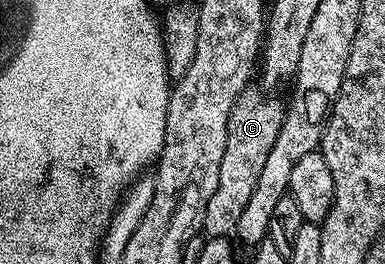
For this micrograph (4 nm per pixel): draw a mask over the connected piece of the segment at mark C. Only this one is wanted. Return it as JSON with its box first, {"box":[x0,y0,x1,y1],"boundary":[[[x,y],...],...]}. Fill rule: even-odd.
{"box":[203,86,284,237],"boundary":[[[255,86],[246,88],[237,98],[229,114],[229,134],[225,154],[221,157],[221,174],[217,174],[217,190],[213,190],[213,198],[209,198],[205,206],[203,232],[208,237],[230,237],[234,233],[253,190],[257,190],[257,181],[265,161],[269,159],[269,150],[273,150],[273,142],[277,142],[284,111],[282,99],[279,101],[275,94],[268,94]]]}

